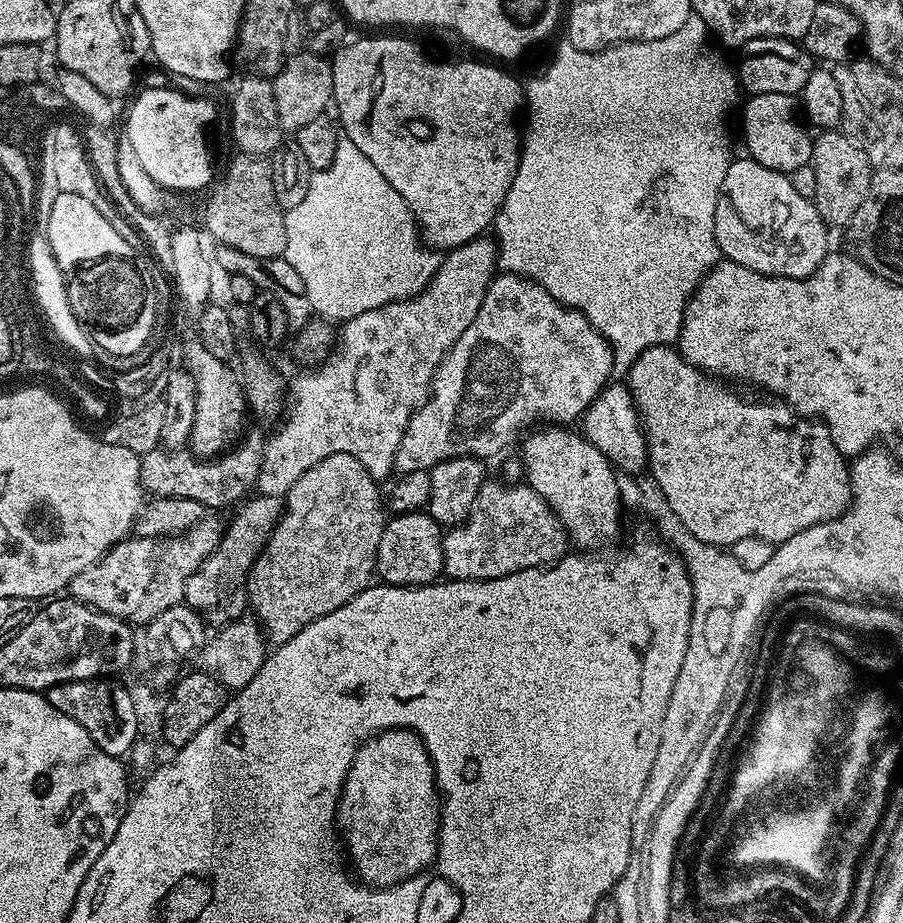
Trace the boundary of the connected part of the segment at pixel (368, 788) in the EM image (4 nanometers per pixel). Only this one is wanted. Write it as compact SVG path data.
M385 728L364 741L356 749L336 805L338 832L351 867L352 864L356 867L355 875L373 888L390 888L409 880L411 876L421 875L425 871L423 868L435 861L438 851L441 803L432 760L415 732Z

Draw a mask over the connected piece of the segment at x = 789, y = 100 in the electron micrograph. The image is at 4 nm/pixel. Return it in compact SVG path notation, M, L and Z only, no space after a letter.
M758 94L748 96L745 101L744 144L751 159L766 166L766 170L785 174L798 170L798 166L812 163L813 137L808 136L809 129L802 123L793 97L786 94Z

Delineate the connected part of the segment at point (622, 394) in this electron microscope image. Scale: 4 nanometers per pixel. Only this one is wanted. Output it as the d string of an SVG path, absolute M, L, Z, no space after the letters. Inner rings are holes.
M609 383L594 398L594 402L584 412L582 417L583 435L598 450L602 450L605 458L621 473L636 474L645 467L648 458L646 433L642 427L640 413L631 392L623 383Z

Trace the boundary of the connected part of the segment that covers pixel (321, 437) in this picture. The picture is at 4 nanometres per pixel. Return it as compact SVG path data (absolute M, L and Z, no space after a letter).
M477 238L466 242L462 246L451 249L443 257L440 268L434 274L434 278L425 286L416 296L411 296L409 300L395 300L386 306L382 306L378 310L366 310L366 314L358 314L353 320L347 321L343 325L344 328L339 329L338 343L335 345L334 351L319 366L313 367L311 370L304 370L296 381L290 384L290 400L296 403L296 409L292 412L292 417L288 421L285 419L279 425L280 433L276 437L267 441L264 450L264 459L260 462L260 473L256 479L256 488L259 495L268 496L276 495L287 497L288 491L294 486L294 482L298 482L298 478L302 478L302 474L306 474L306 470L310 470L310 466L318 466L318 462L322 462L322 458L326 458L335 452L342 454L350 454L354 458L358 458L358 462L362 462L362 466L366 466L366 470L374 477L377 482L384 482L388 475L393 475L396 466L396 455L398 454L398 446L402 442L402 436L406 430L406 426L410 422L410 418L416 412L417 408L428 399L430 385L432 379L436 376L438 366L444 361L444 355L454 346L454 342L458 342L458 338L462 338L466 326L470 326L470 322L474 322L474 318L478 315L478 306L482 306L482 298L486 298L486 290L492 285L494 277L498 272L498 249L496 241L492 238Z

